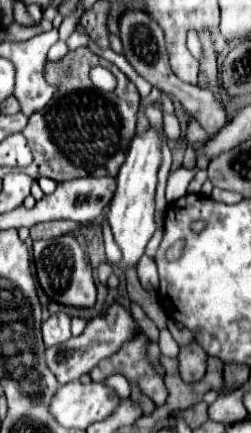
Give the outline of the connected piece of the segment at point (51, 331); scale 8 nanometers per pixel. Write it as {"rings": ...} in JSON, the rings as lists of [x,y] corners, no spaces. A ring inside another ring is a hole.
{"rings":[[[65,312],[53,314],[43,322],[45,346],[55,346],[69,338],[71,338],[71,318]]]}

